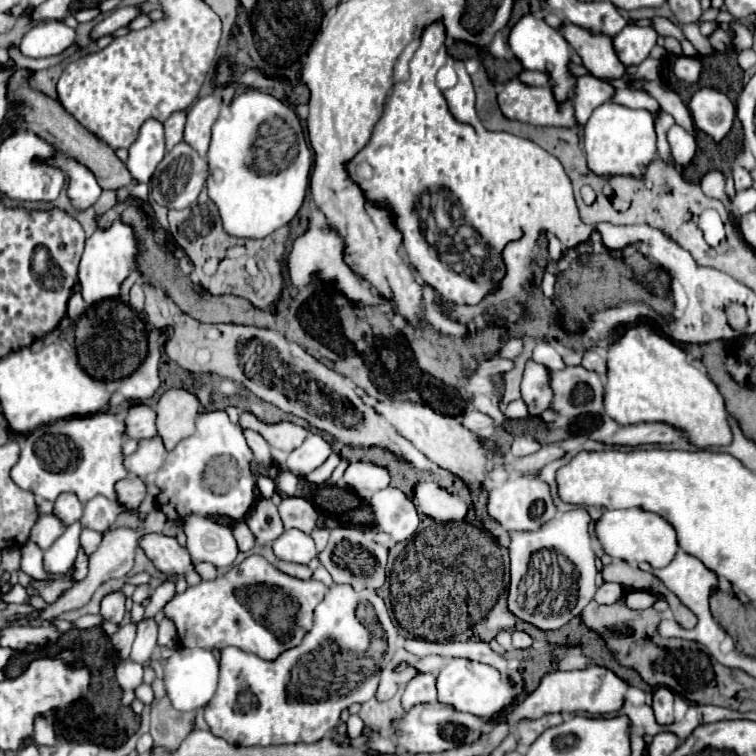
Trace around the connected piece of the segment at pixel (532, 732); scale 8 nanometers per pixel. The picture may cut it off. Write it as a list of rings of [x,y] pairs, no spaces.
[[[557,713],[557,715],[545,715],[537,721],[521,721],[517,725],[517,735],[519,735],[519,743],[521,745],[531,745],[545,729],[553,727],[553,725],[559,725],[563,721],[563,715]]]

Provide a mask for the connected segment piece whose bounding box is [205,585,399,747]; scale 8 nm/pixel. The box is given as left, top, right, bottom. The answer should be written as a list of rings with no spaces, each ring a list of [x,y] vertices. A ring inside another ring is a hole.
[[[331,585],[329,591],[327,591],[327,595],[325,595],[325,599],[323,599],[323,601],[317,605],[317,609],[315,609],[313,629],[305,635],[305,639],[303,639],[303,643],[301,643],[299,647],[285,651],[277,661],[265,661],[265,659],[261,659],[261,657],[257,657],[257,655],[253,655],[253,653],[245,653],[245,651],[241,651],[241,649],[237,649],[237,647],[227,647],[227,649],[221,651],[221,661],[219,661],[219,689],[217,689],[215,697],[205,705],[205,721],[207,721],[207,725],[211,727],[211,733],[213,733],[213,735],[217,735],[217,737],[225,739],[229,745],[237,745],[237,747],[255,747],[255,745],[267,747],[267,745],[317,743],[317,739],[323,739],[325,733],[329,733],[333,727],[339,725],[339,715],[341,715],[343,709],[349,709],[353,703],[365,703],[365,701],[369,701],[369,699],[375,695],[377,685],[379,685],[379,673],[381,673],[383,665],[387,665],[387,663],[393,659],[393,655],[395,655],[395,651],[397,651],[397,641],[399,641],[397,627],[395,627],[395,623],[391,621],[389,609],[385,607],[385,601],[377,595],[377,591],[369,591],[369,589],[355,591],[355,589],[349,587],[349,585]],[[363,603],[369,603],[369,605],[373,607],[373,613],[375,613],[375,615],[373,615],[373,621],[371,621],[371,623],[363,621],[361,615],[359,615],[359,609],[357,609],[357,607],[361,607]]]

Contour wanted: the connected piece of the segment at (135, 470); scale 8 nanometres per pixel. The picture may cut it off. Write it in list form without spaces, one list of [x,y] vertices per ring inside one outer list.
[[[155,435],[153,439],[141,439],[137,451],[131,453],[129,457],[125,457],[123,463],[129,473],[147,477],[149,473],[155,473],[161,469],[165,455],[167,455],[167,449],[165,449],[161,437]]]

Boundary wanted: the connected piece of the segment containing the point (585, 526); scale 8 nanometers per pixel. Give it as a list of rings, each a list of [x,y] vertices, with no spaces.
[[[577,507],[567,513],[557,513],[539,531],[511,533],[509,611],[515,617],[533,623],[539,629],[557,629],[589,605],[597,591],[595,553],[589,529],[591,515],[583,507]]]

